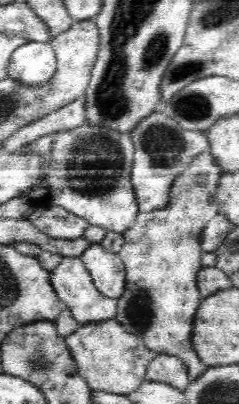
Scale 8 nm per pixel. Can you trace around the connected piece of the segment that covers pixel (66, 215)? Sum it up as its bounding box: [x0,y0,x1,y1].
[27,206,89,238]

